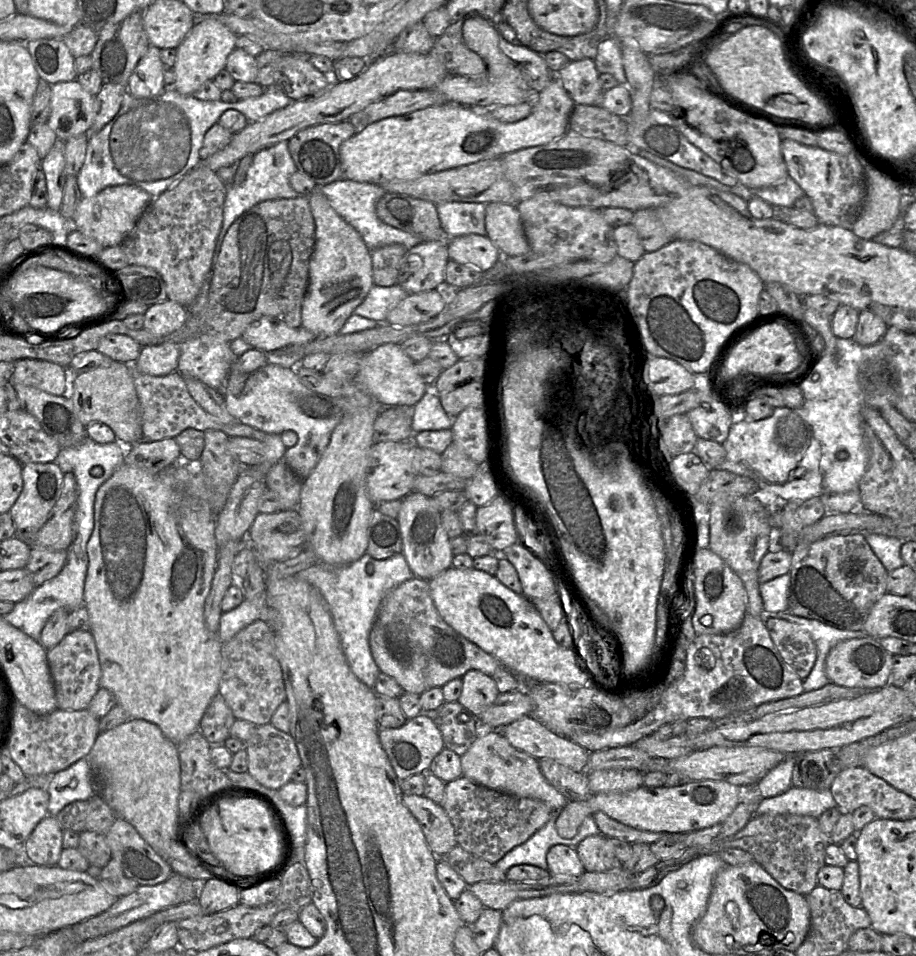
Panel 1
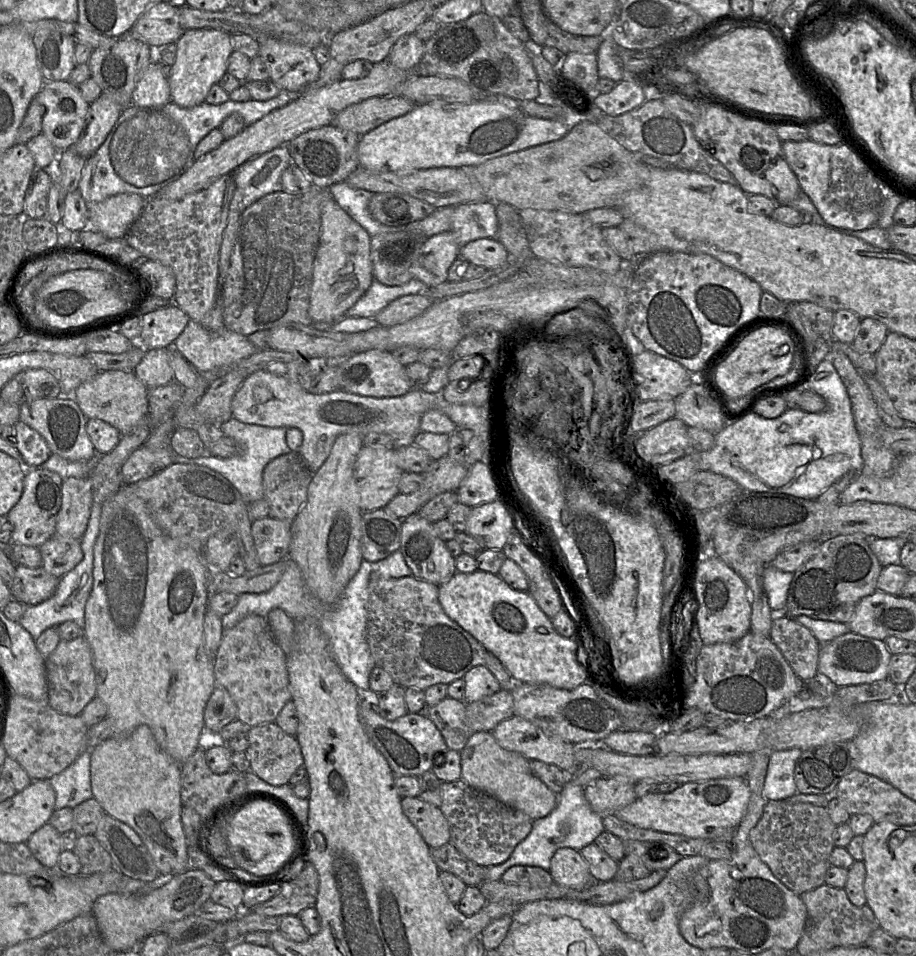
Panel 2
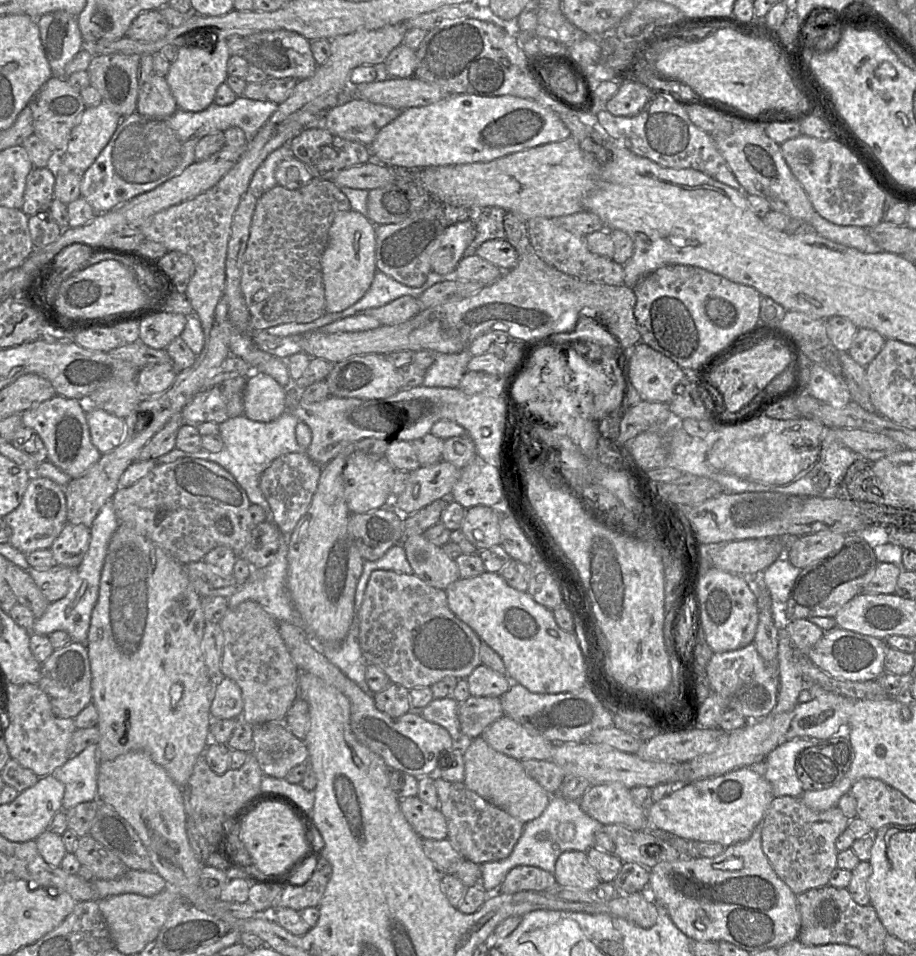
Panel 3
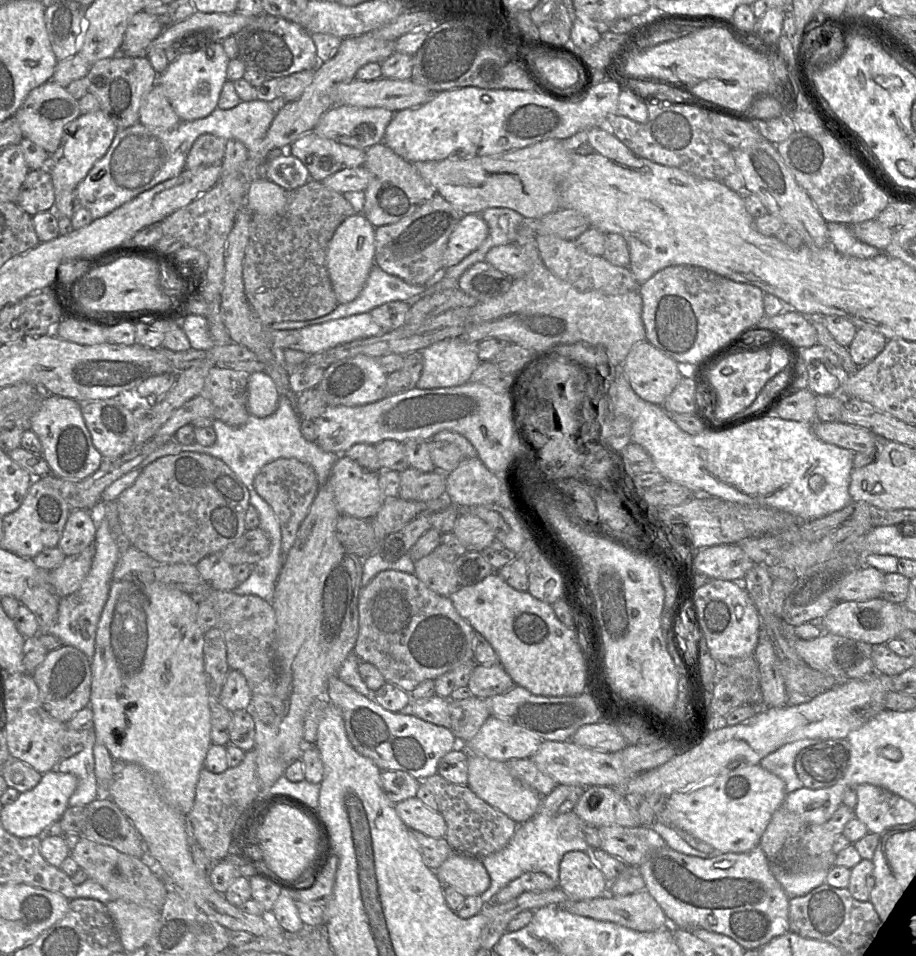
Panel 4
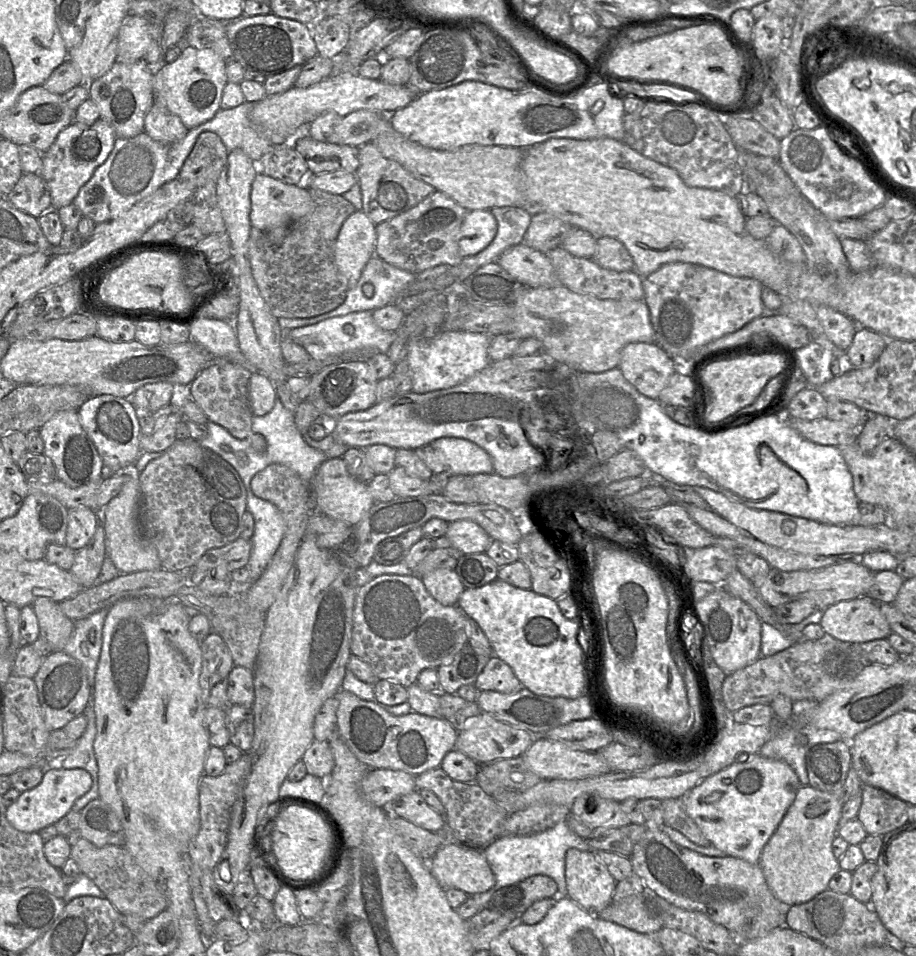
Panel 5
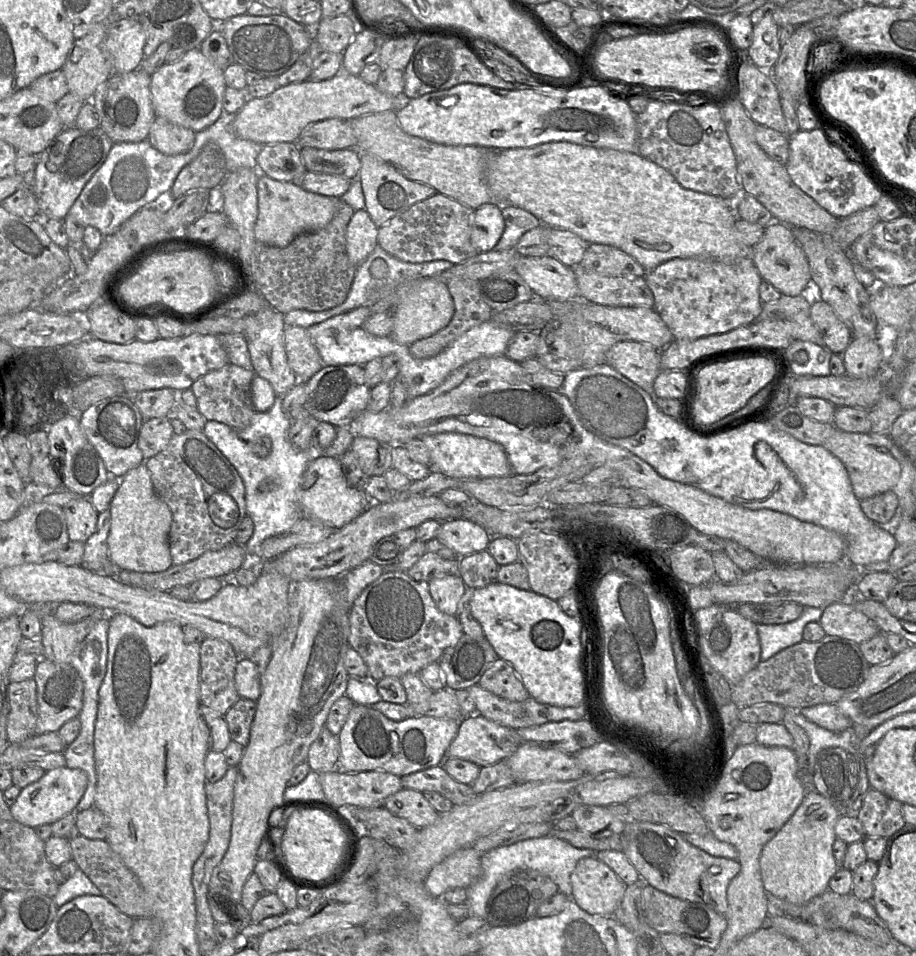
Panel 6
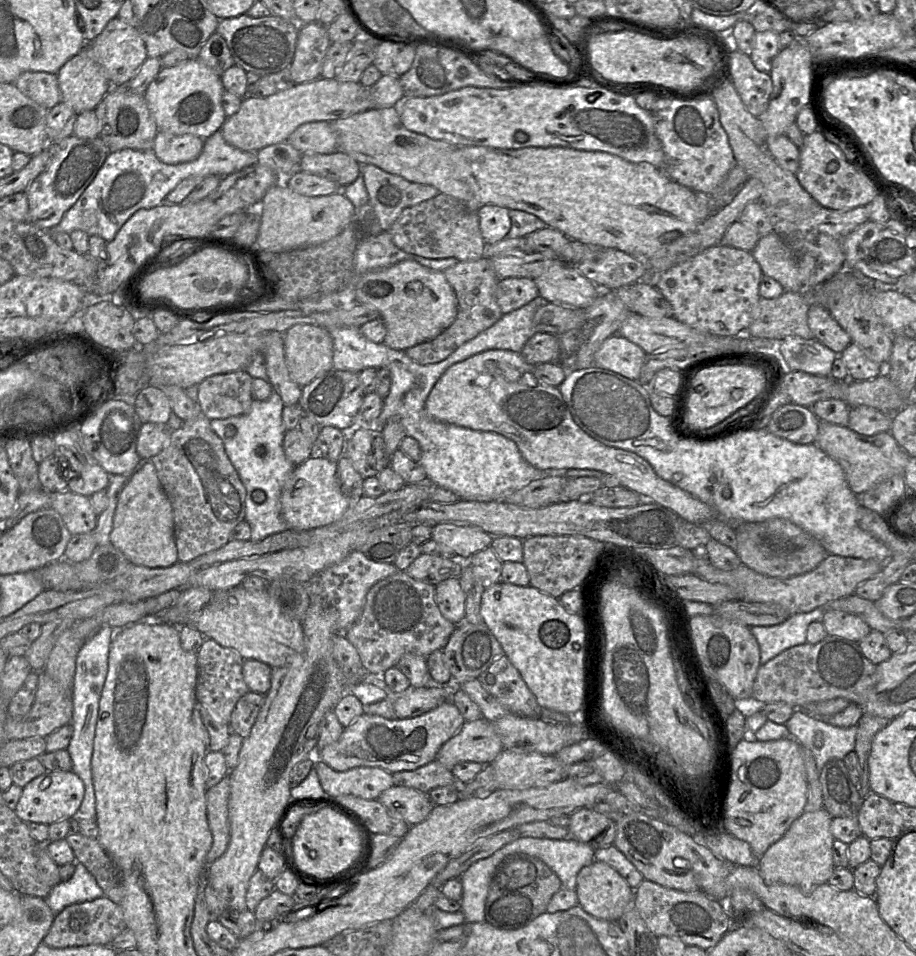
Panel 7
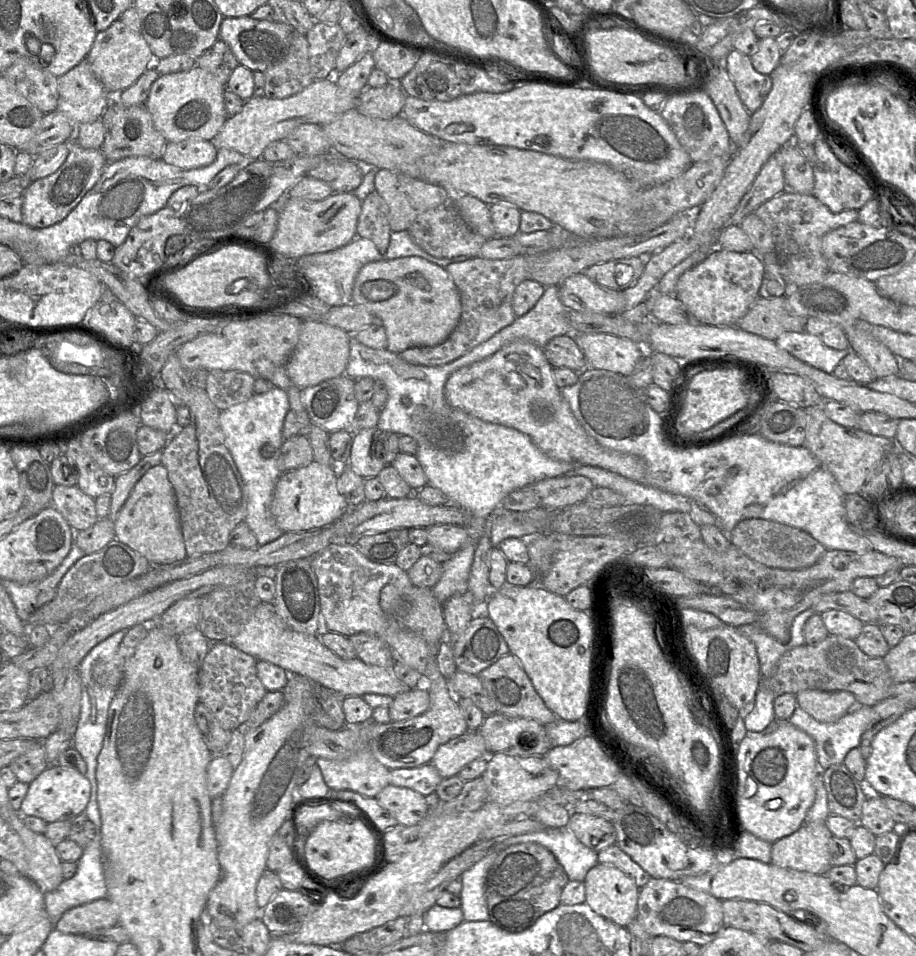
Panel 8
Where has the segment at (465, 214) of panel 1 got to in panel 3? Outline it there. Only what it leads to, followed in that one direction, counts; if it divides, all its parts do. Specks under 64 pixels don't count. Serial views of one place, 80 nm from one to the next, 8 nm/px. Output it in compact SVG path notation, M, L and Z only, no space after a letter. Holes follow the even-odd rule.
M472 207L468 219L476 229L475 239L467 247L463 257L475 255L479 246L493 239L505 239L504 217L507 211L499 207Z

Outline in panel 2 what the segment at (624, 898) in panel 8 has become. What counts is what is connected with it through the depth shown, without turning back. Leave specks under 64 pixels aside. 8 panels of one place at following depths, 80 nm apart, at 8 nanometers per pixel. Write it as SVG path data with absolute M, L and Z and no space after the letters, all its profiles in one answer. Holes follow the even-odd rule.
M572 848L556 850L549 872L555 883L570 889L583 889L592 882L588 863L580 851Z

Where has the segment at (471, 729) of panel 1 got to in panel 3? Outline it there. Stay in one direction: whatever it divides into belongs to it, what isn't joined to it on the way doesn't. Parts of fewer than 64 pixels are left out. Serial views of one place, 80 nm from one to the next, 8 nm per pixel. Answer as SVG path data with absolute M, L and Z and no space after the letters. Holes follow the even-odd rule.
M453 697L433 698L420 713L425 720L445 728L449 732L454 745L461 745L464 749L470 739L465 738L461 731L458 719L458 702Z

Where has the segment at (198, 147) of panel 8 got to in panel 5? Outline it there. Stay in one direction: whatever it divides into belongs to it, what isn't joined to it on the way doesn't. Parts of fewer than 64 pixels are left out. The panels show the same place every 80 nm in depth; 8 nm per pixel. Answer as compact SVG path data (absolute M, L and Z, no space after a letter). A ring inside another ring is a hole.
M155 100L144 120L144 132L162 144L181 141L189 129L178 116L172 114L160 101Z

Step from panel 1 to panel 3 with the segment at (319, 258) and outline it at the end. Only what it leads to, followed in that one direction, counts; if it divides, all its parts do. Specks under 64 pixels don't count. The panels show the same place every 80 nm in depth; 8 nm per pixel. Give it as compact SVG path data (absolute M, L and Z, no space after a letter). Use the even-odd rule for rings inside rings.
M356 211L338 212L329 229L327 245L321 258L326 313L342 312L364 296L377 271L375 251L375 225Z

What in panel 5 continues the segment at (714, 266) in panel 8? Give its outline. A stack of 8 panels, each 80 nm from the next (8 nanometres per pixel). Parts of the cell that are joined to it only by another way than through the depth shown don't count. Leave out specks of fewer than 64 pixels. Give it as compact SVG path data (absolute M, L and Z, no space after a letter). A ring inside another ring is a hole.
M668 263L642 277L644 301L655 332L655 343L672 358L691 359L690 354L705 344L732 333L765 313L762 303L762 284L753 278L735 277L702 265Z

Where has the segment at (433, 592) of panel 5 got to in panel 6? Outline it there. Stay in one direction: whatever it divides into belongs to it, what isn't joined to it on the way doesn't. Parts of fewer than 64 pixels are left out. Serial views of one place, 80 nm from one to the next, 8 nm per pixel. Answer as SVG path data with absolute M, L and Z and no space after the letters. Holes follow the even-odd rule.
M459 575L434 578L429 582L430 594L438 609L448 615L456 615L459 601L466 586Z

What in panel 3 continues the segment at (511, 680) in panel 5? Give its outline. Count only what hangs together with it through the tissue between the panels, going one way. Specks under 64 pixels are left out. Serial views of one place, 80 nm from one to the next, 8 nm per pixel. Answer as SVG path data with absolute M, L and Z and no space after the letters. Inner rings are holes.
M484 664L478 665L466 678L469 693L474 697L500 697L513 683L506 675L501 675Z

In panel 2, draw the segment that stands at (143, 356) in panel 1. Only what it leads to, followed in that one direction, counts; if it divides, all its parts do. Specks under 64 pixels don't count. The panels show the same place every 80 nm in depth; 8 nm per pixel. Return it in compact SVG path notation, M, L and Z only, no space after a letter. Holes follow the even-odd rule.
M169 348L146 349L133 372L148 389L170 383L174 380L174 370Z

